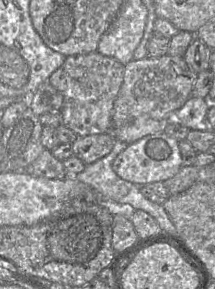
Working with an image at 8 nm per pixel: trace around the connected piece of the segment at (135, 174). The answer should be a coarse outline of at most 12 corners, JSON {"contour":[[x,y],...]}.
{"contour":[[164,131],[129,144],[112,162],[136,185],[181,167],[179,141]]}

